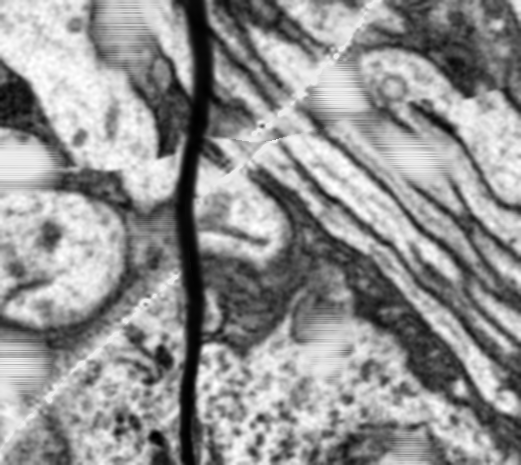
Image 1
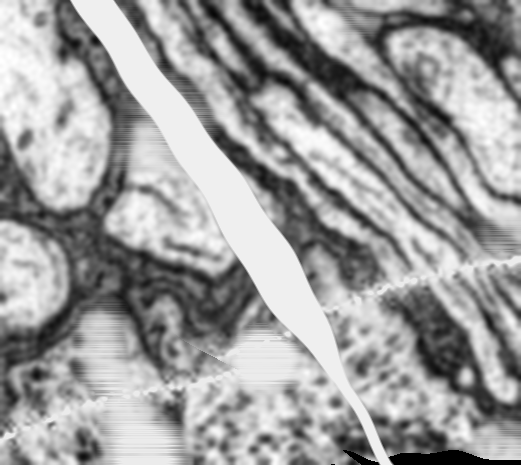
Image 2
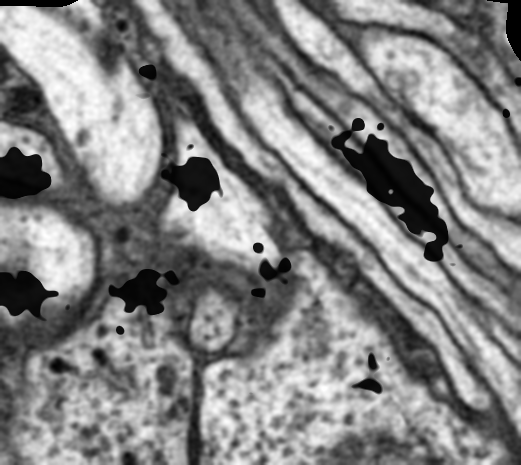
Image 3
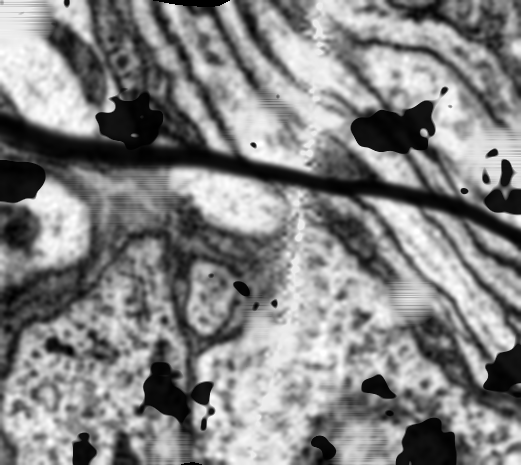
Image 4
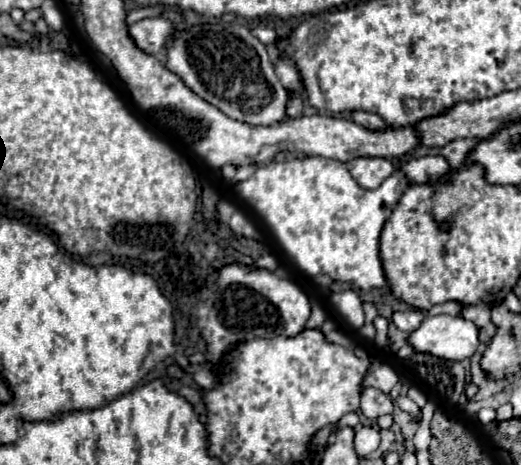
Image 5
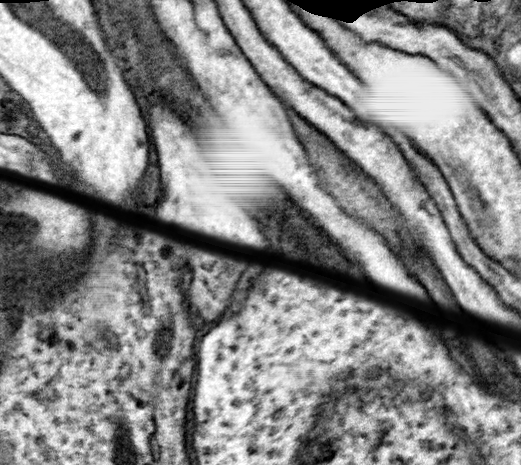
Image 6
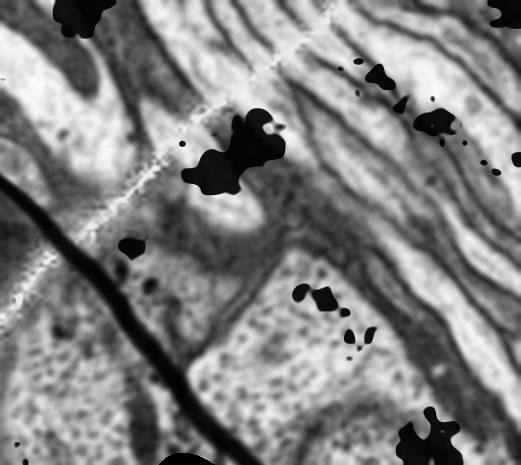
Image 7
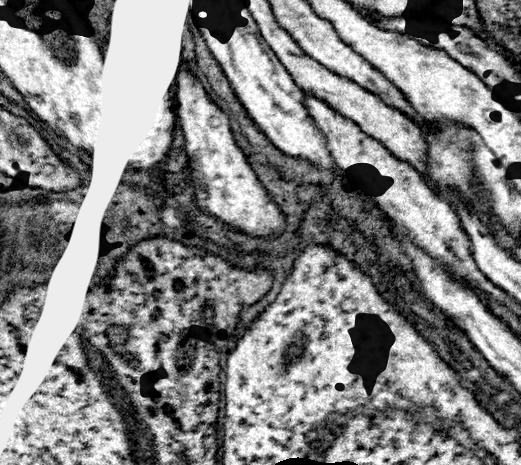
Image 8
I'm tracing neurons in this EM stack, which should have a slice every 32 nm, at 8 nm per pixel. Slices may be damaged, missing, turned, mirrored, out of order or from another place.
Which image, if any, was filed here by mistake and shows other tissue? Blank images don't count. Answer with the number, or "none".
5

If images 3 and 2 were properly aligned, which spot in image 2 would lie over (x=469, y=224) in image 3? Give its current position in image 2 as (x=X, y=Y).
(x=487, y=213)

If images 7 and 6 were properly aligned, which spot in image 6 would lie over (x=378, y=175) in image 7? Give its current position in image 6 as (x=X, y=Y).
(x=371, y=197)

